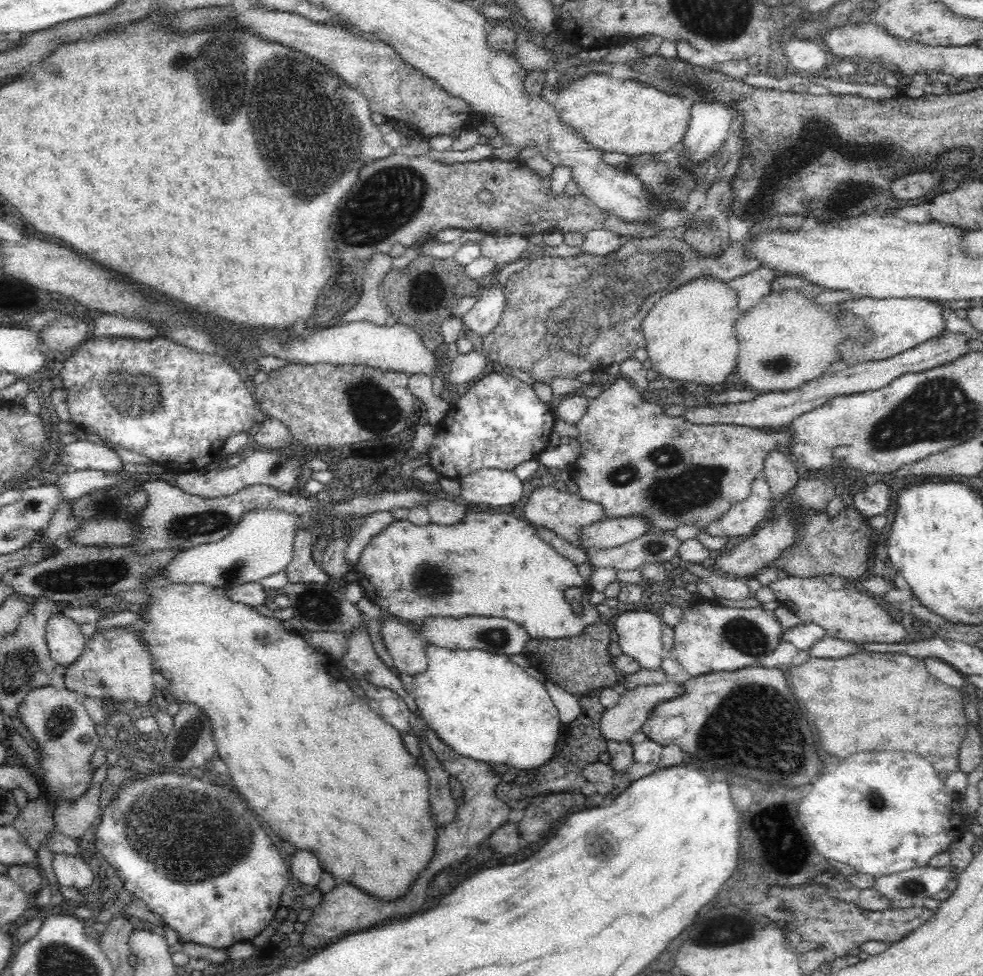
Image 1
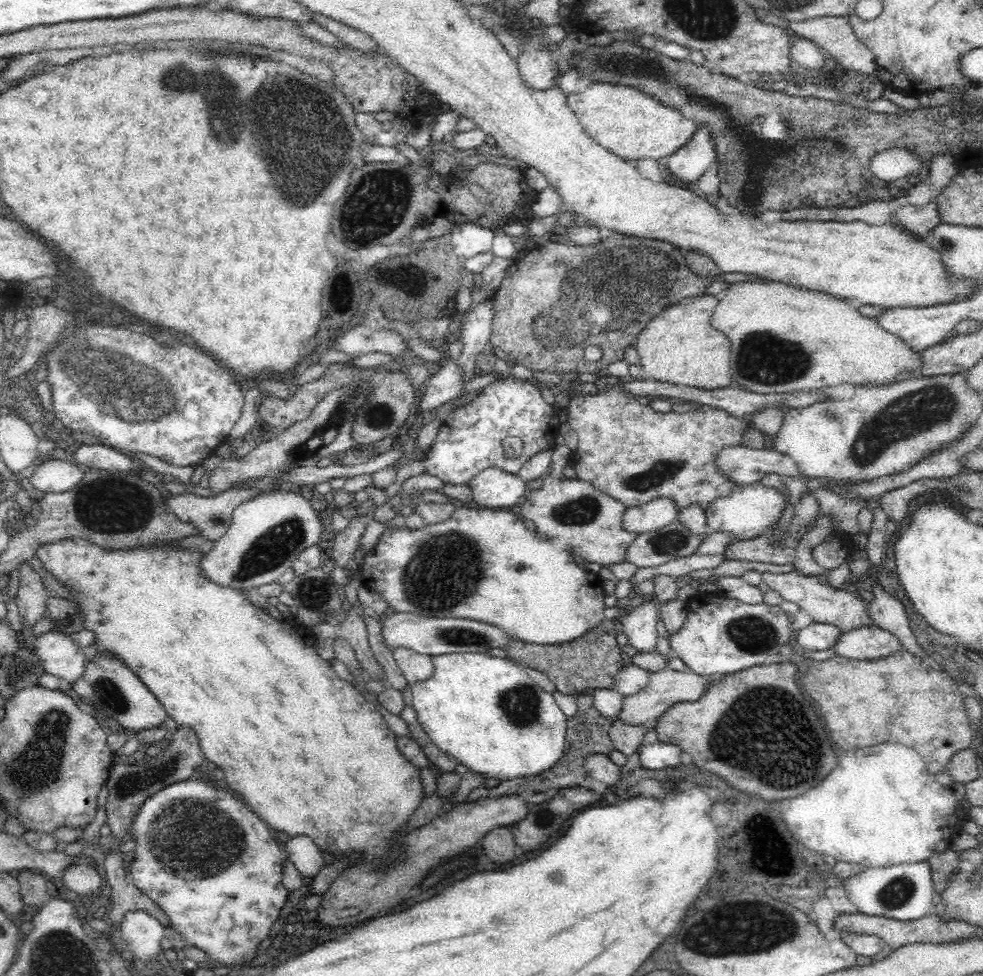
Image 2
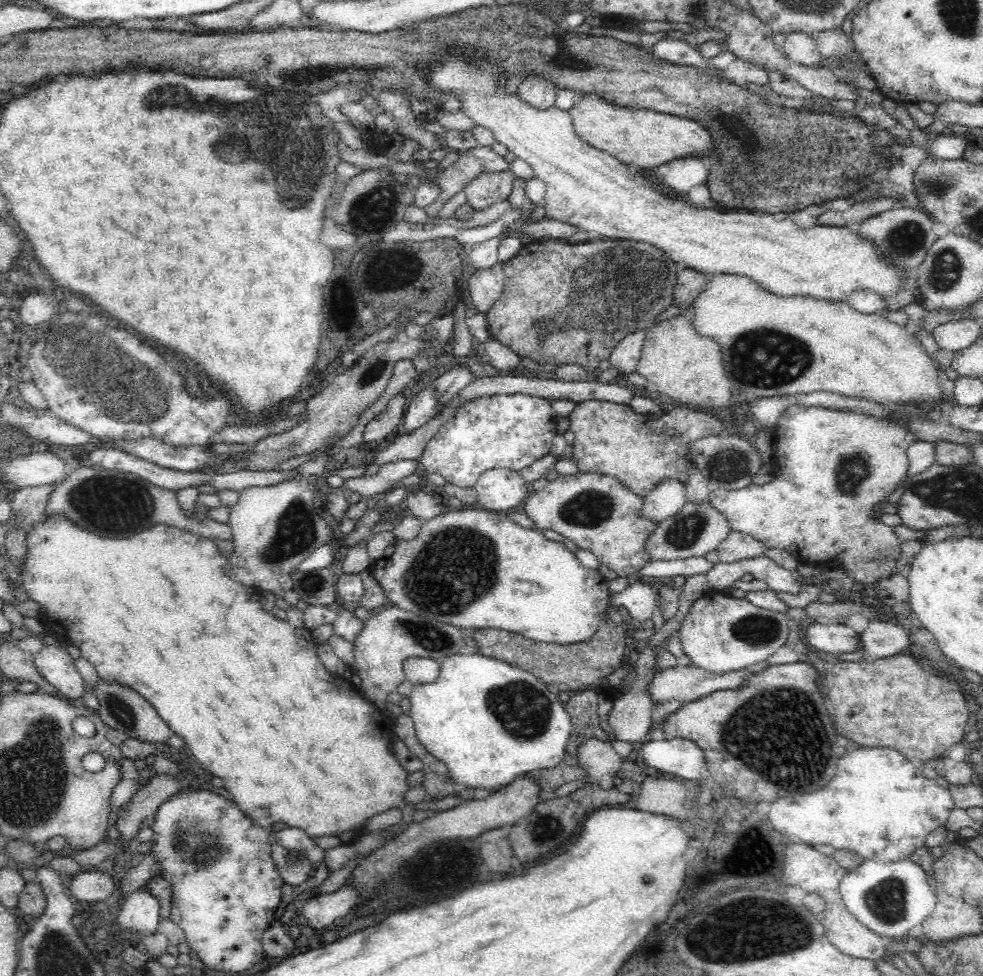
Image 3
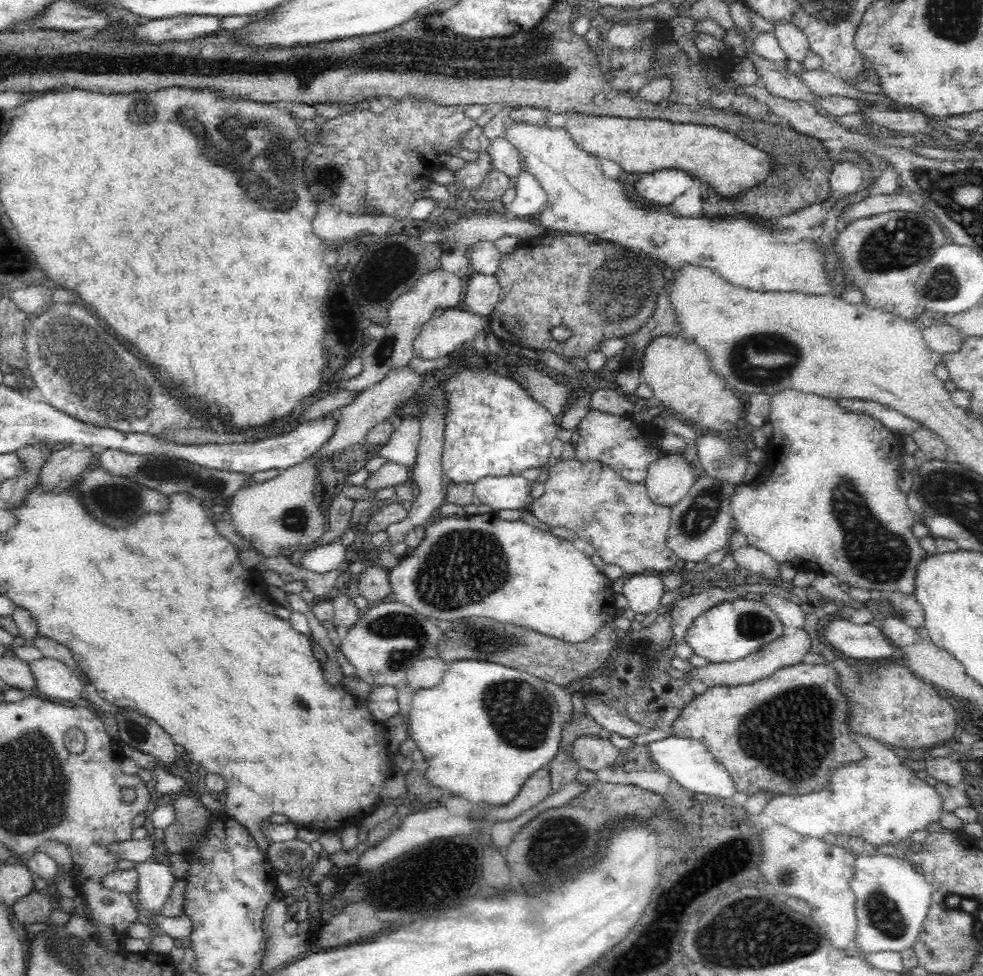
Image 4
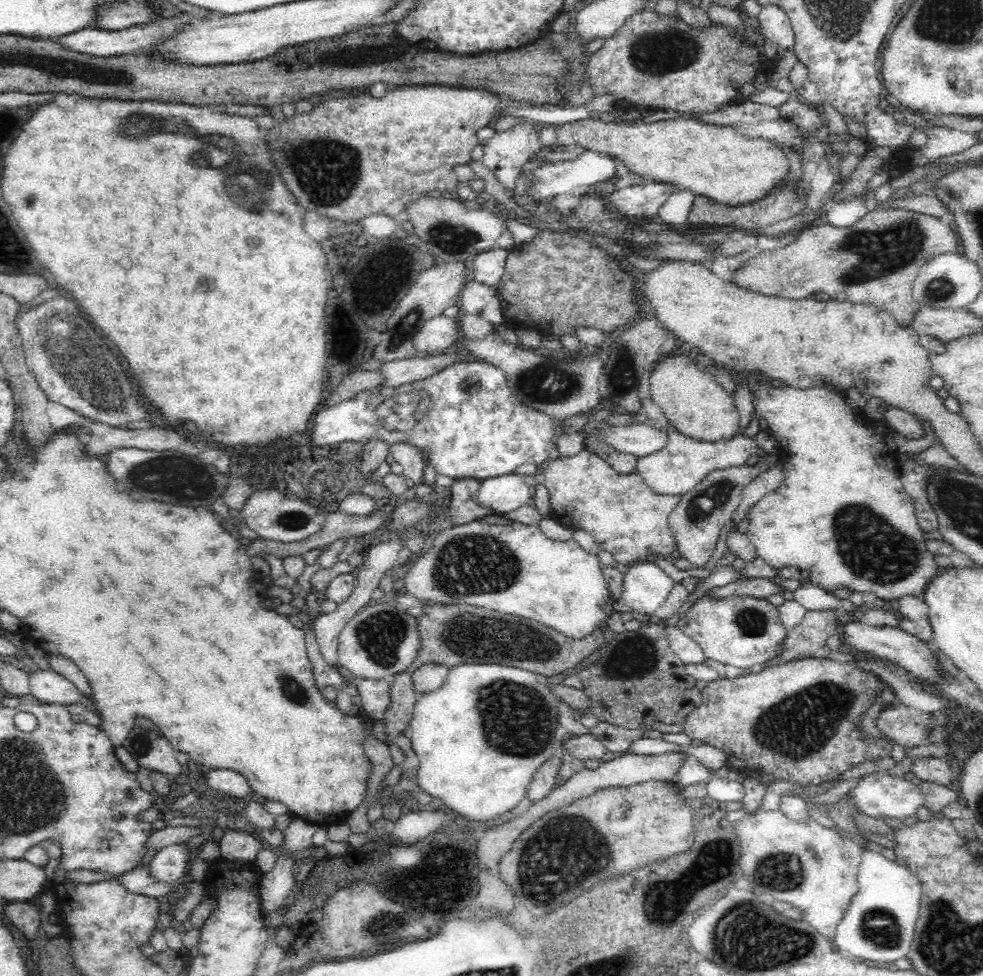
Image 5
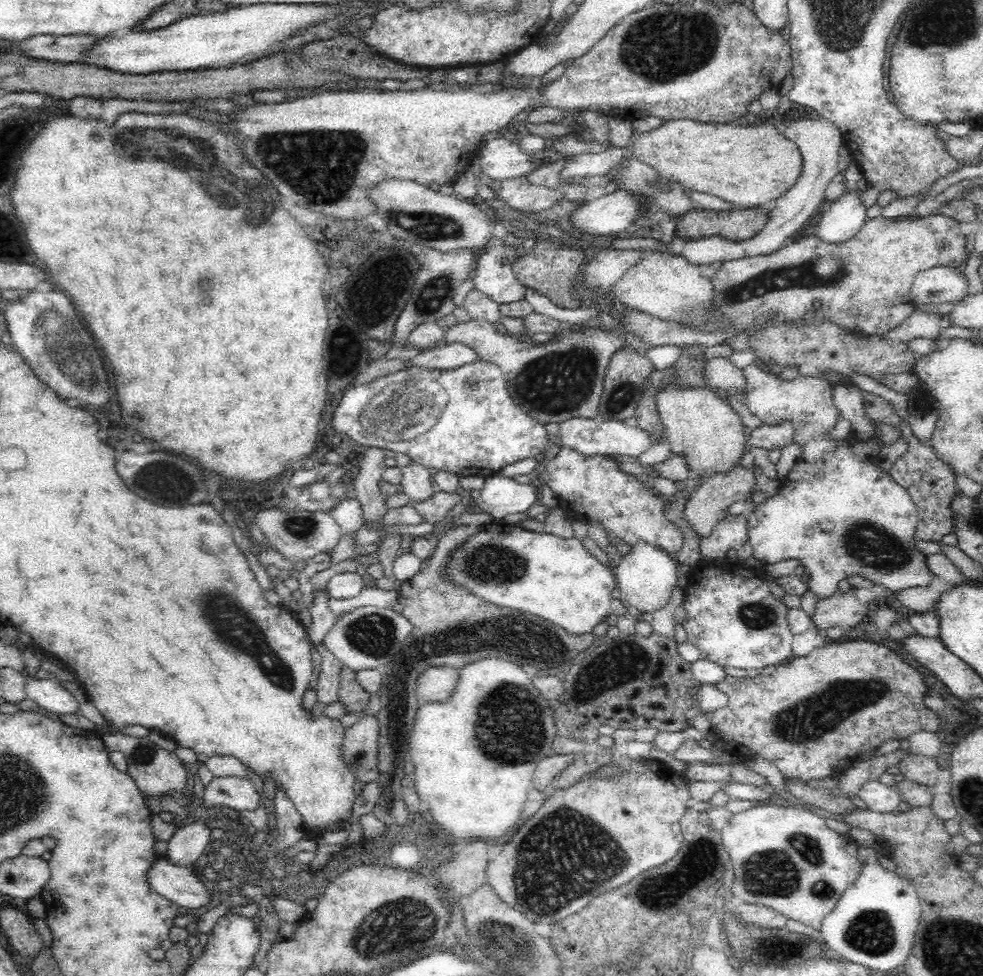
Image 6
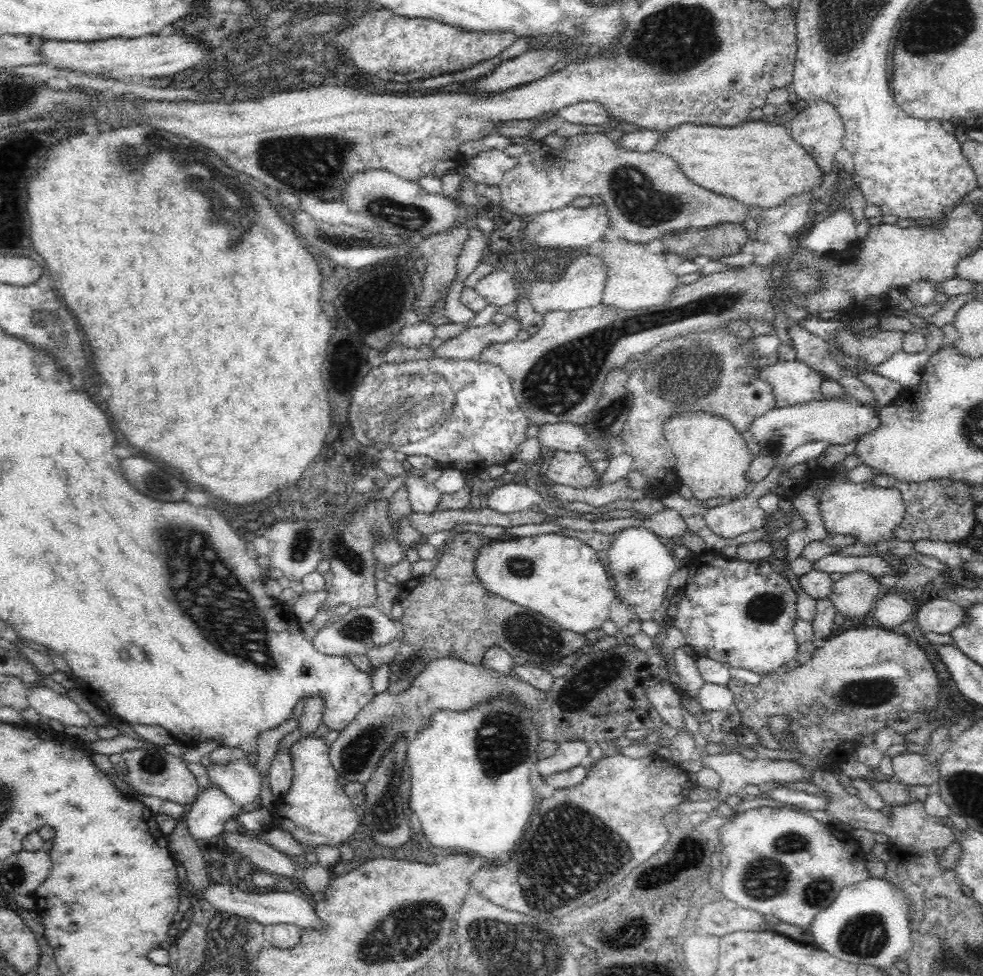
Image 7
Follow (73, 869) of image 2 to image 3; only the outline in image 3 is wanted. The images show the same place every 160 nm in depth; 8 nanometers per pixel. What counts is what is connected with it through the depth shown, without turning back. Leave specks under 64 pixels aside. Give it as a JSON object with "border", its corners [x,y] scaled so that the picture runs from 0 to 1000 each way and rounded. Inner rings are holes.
{"border":[[[102,891],[81,892],[72,898],[69,917],[75,922],[106,923],[119,915],[116,902]]]}

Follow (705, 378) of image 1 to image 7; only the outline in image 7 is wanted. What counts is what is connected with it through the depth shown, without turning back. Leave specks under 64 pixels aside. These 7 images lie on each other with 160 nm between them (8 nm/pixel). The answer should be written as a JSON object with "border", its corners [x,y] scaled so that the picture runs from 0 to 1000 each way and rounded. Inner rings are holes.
{"border":[[[702,422],[684,426],[674,435],[677,451],[683,459],[689,482],[694,492],[710,512],[720,510],[749,510],[764,499],[759,493],[759,482],[767,468],[768,459],[760,453],[756,444],[744,436],[734,426],[718,422]]]}

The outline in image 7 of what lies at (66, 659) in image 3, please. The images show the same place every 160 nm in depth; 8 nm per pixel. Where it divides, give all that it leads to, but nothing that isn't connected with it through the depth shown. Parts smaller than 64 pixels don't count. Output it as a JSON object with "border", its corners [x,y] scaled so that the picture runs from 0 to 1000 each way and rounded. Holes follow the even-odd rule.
{"border":[[[35,704],[27,711],[30,723],[47,736],[61,738],[66,744],[90,744],[94,741],[89,731],[85,731],[73,715],[59,710],[51,704]]]}

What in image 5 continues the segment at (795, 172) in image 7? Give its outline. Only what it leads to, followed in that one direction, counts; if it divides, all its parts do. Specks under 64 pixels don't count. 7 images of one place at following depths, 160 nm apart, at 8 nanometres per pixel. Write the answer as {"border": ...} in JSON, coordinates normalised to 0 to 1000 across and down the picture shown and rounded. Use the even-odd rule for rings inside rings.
{"border":[[[596,120],[596,122],[586,123],[585,125],[580,125],[580,127],[574,127],[572,129],[567,129],[567,152],[576,152],[580,150],[580,148],[585,148],[588,151],[592,151],[595,155],[606,156],[607,158],[615,158],[624,165],[629,163],[635,170],[639,173],[639,175],[645,176],[651,182],[655,182],[658,185],[667,185],[669,188],[680,188],[682,190],[688,191],[689,194],[698,194],[702,195],[706,200],[716,201],[726,205],[730,208],[742,210],[745,212],[751,212],[754,210],[759,210],[765,208],[769,205],[775,204],[779,202],[787,193],[795,186],[793,184],[803,179],[803,167],[802,162],[800,161],[799,156],[792,152],[792,149],[787,144],[777,143],[775,141],[760,141],[759,139],[755,139],[755,137],[751,137],[745,131],[734,128],[713,128],[709,126],[707,123],[698,123],[694,122],[694,120],[690,120],[689,123],[673,123],[671,125],[665,125],[661,127],[655,127],[652,124],[641,124],[641,125],[633,125],[631,122],[624,122],[622,120],[617,120],[613,122],[611,121],[602,121]]]}

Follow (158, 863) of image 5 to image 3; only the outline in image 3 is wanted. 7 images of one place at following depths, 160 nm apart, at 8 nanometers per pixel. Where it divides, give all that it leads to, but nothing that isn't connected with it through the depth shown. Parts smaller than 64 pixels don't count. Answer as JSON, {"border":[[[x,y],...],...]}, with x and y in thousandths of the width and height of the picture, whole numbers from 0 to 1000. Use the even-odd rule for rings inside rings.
{"border":[[[144,909],[134,914],[119,939],[126,953],[140,959],[143,964],[148,959],[159,957],[164,944],[163,927],[152,912]]]}

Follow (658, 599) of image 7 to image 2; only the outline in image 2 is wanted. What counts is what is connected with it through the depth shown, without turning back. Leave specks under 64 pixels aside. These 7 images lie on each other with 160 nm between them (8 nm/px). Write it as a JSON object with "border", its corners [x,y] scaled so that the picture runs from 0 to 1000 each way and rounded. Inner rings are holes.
{"border":[[[654,617],[639,631],[629,634],[630,647],[637,651],[639,661],[649,669],[664,669],[668,664],[670,651],[667,639],[670,625],[663,617]]]}

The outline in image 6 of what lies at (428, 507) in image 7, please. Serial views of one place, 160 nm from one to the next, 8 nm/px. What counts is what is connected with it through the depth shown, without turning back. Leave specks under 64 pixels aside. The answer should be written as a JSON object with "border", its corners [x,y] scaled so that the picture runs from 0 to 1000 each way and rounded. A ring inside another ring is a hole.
{"border":[[[423,473],[408,480],[409,494],[407,501],[416,508],[417,515],[437,510],[443,503],[440,482]]]}

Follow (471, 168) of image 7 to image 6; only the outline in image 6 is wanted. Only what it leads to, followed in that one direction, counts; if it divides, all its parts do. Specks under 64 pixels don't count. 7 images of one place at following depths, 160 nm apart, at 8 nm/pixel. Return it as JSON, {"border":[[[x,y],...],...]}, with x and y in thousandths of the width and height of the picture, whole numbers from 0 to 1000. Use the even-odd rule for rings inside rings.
{"border":[[[505,141],[492,148],[488,156],[488,172],[501,184],[519,184],[546,173],[576,163],[578,159],[556,151],[553,155],[537,158],[529,151],[528,143],[522,145]]]}

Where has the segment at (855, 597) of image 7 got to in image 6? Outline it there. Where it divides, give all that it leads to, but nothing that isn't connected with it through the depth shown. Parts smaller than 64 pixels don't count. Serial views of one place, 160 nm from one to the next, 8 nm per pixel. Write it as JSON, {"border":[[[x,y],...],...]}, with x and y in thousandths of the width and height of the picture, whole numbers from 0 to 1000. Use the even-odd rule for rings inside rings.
{"border":[[[867,602],[861,609],[850,607],[840,614],[834,614],[824,630],[829,645],[838,651],[844,643],[862,645],[878,635],[884,620],[875,619],[869,605]]]}

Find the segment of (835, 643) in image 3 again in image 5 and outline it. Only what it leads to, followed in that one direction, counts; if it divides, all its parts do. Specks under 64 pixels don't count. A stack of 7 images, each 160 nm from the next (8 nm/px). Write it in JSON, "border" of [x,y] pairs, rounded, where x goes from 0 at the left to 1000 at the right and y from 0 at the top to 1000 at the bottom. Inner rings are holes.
{"border":[[[865,637],[859,640],[857,651],[859,652],[859,658],[871,668],[892,672],[901,679],[907,679],[917,684],[918,688],[927,689],[935,696],[944,697],[949,701],[957,697],[957,689],[953,686],[954,675],[950,673],[950,669],[943,664],[940,657],[930,652],[925,652],[924,649],[919,648],[914,642],[902,640],[889,642],[873,637]]]}

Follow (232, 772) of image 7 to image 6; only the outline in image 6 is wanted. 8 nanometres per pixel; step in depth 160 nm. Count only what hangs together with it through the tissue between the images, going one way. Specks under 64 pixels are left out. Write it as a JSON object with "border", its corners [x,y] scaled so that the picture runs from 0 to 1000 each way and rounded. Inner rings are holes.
{"border":[[[218,796],[208,810],[205,827],[213,829],[230,826],[239,831],[260,830],[264,822],[264,817],[253,797]]]}

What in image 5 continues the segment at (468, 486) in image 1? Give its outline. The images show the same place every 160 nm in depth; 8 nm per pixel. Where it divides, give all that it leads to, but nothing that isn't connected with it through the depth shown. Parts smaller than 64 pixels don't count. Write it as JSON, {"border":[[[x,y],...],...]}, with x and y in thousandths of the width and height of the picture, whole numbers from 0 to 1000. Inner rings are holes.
{"border":[[[519,485],[488,493],[486,516],[516,526],[541,513],[541,501],[531,488]]]}

